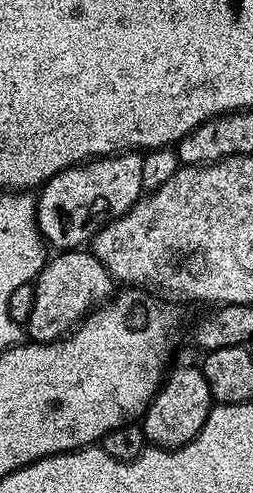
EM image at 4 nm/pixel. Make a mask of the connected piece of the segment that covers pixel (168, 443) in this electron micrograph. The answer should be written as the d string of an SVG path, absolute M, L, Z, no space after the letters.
M176 366L167 373L140 419L147 443L150 446L161 446L164 450L181 450L184 444L192 441L200 428L204 428L204 420L208 420L210 407L215 405L208 380L199 367Z

